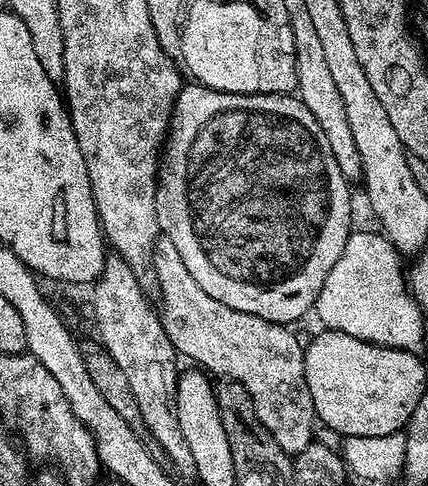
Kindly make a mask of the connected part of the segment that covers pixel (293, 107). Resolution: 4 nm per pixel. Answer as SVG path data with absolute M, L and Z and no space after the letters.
M197 82L183 83L180 94L174 103L174 112L170 116L170 127L168 135L164 141L164 151L160 156L158 166L158 189L156 190L156 218L158 219L158 227L161 235L165 239L172 242L172 246L176 246L176 251L180 253L180 262L184 262L184 266L188 266L188 274L192 274L192 278L196 278L196 283L200 286L200 290L207 292L212 298L216 298L216 302L224 302L224 306L232 306L232 310L240 310L244 314L256 314L256 318L264 318L273 324L293 325L293 320L298 320L306 311L313 309L318 302L318 295L324 286L324 278L328 278L328 273L332 271L332 266L336 266L340 254L344 254L344 242L348 242L352 225L350 225L350 188L346 176L340 170L340 166L336 162L336 158L332 158L332 146L328 146L328 138L324 138L324 130L320 130L320 122L316 122L316 117L312 114L312 110L308 110L308 106L304 106L297 95L294 94L275 94L273 92L253 92L252 94L240 94L239 92L221 92L220 90L212 90L205 88L204 85Z

